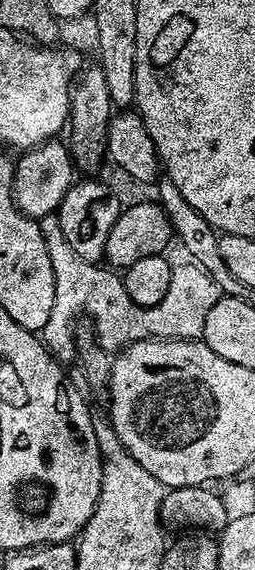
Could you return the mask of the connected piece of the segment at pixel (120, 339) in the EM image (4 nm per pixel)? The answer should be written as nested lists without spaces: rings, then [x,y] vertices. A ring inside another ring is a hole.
[[[55,214],[47,215],[44,219],[39,220],[39,224],[46,241],[46,249],[50,253],[50,265],[54,269],[54,309],[50,309],[50,321],[46,321],[44,326],[42,342],[44,348],[57,361],[77,358],[78,352],[74,346],[74,324],[77,322],[77,320],[75,321],[76,315],[82,314],[83,311],[92,318],[91,330],[96,336],[96,342],[105,352],[119,352],[129,343],[137,343],[143,339],[200,339],[203,336],[206,313],[210,313],[210,309],[214,309],[214,305],[222,298],[222,294],[214,280],[196,263],[188,261],[184,271],[173,270],[170,277],[170,289],[166,289],[166,297],[162,297],[162,301],[158,301],[158,305],[149,307],[134,305],[134,301],[130,301],[130,295],[126,293],[123,278],[115,270],[104,265],[82,261],[82,257],[78,257],[78,253],[74,253],[74,249],[70,249],[70,245],[62,237],[60,224]]]

